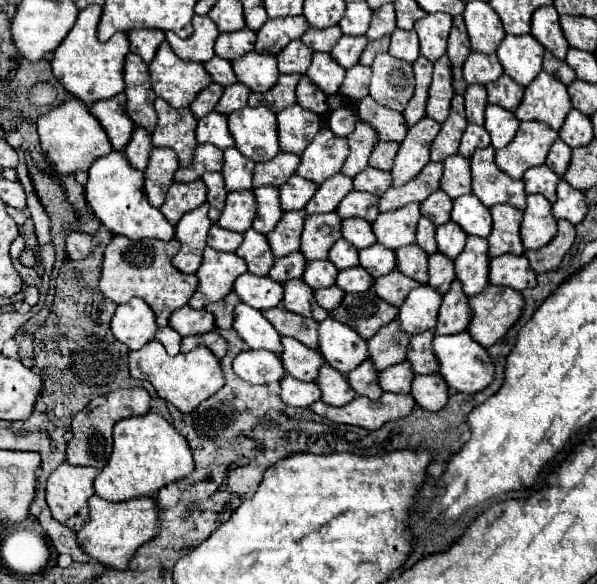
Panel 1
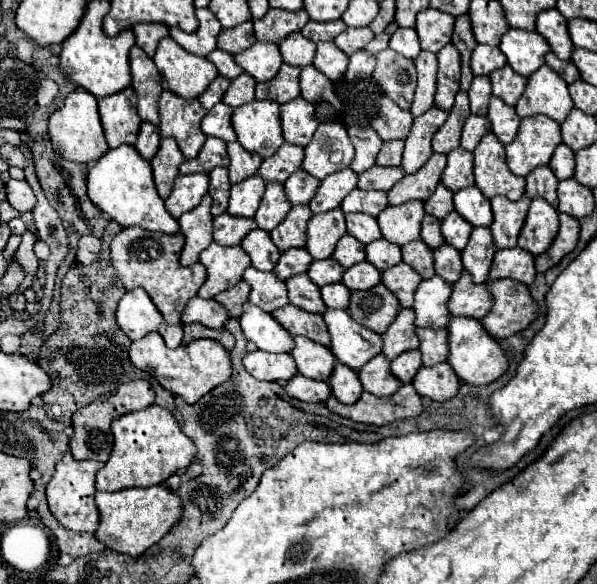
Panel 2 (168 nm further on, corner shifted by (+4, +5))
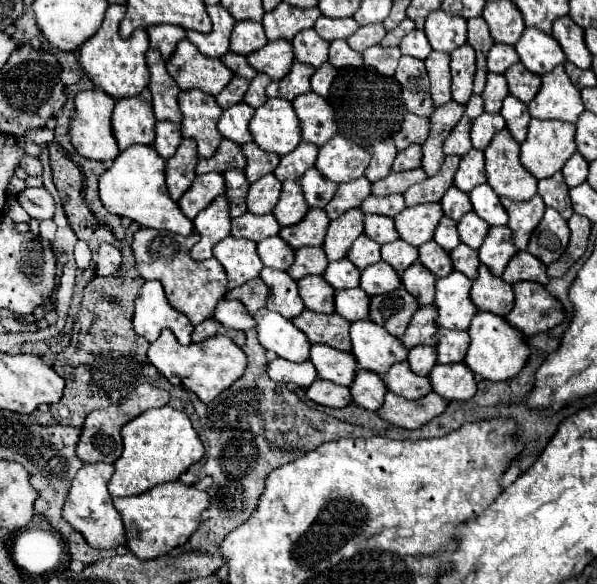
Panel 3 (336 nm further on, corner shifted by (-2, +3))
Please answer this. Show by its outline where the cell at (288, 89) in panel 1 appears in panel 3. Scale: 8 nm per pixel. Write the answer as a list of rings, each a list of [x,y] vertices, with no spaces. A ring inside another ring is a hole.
[[[293,63],[289,75],[286,76],[287,81],[278,81],[280,84],[280,97],[293,101],[295,97],[303,95],[303,93],[309,93],[311,87],[309,87],[309,79],[313,75],[315,67],[309,67],[309,65],[303,65],[303,63]]]

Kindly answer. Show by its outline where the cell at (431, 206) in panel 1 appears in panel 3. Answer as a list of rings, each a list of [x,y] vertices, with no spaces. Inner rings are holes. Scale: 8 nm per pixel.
[[[449,187],[441,199],[441,207],[443,207],[443,213],[453,219],[453,221],[459,221],[465,213],[471,211],[471,201],[467,197],[467,193],[459,191],[457,187]]]

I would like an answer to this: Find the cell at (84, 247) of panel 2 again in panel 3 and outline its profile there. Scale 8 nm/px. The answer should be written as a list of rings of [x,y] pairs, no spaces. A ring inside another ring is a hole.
[[[101,243],[97,249],[97,265],[95,265],[95,273],[97,275],[113,275],[117,273],[121,265],[121,253],[117,247],[109,245],[109,243]]]

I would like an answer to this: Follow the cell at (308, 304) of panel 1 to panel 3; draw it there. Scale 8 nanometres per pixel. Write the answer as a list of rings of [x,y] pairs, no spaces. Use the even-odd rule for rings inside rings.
[[[303,277],[297,281],[299,295],[307,309],[313,309],[317,313],[333,313],[333,287],[323,277]]]

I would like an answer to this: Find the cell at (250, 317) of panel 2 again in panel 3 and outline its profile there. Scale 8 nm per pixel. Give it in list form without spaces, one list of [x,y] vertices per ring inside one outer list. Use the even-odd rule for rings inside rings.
[[[259,309],[255,315],[255,331],[259,335],[259,343],[273,351],[275,355],[289,359],[289,361],[305,361],[309,359],[309,339],[303,331],[299,331],[289,319],[285,319],[279,313],[273,313],[269,309]]]

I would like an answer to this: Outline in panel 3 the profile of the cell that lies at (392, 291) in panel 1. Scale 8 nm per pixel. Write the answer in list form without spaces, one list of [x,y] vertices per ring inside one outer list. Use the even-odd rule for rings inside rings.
[[[413,263],[405,273],[401,273],[403,287],[417,299],[419,305],[431,305],[433,303],[433,291],[435,291],[435,277],[429,273],[421,263]]]

